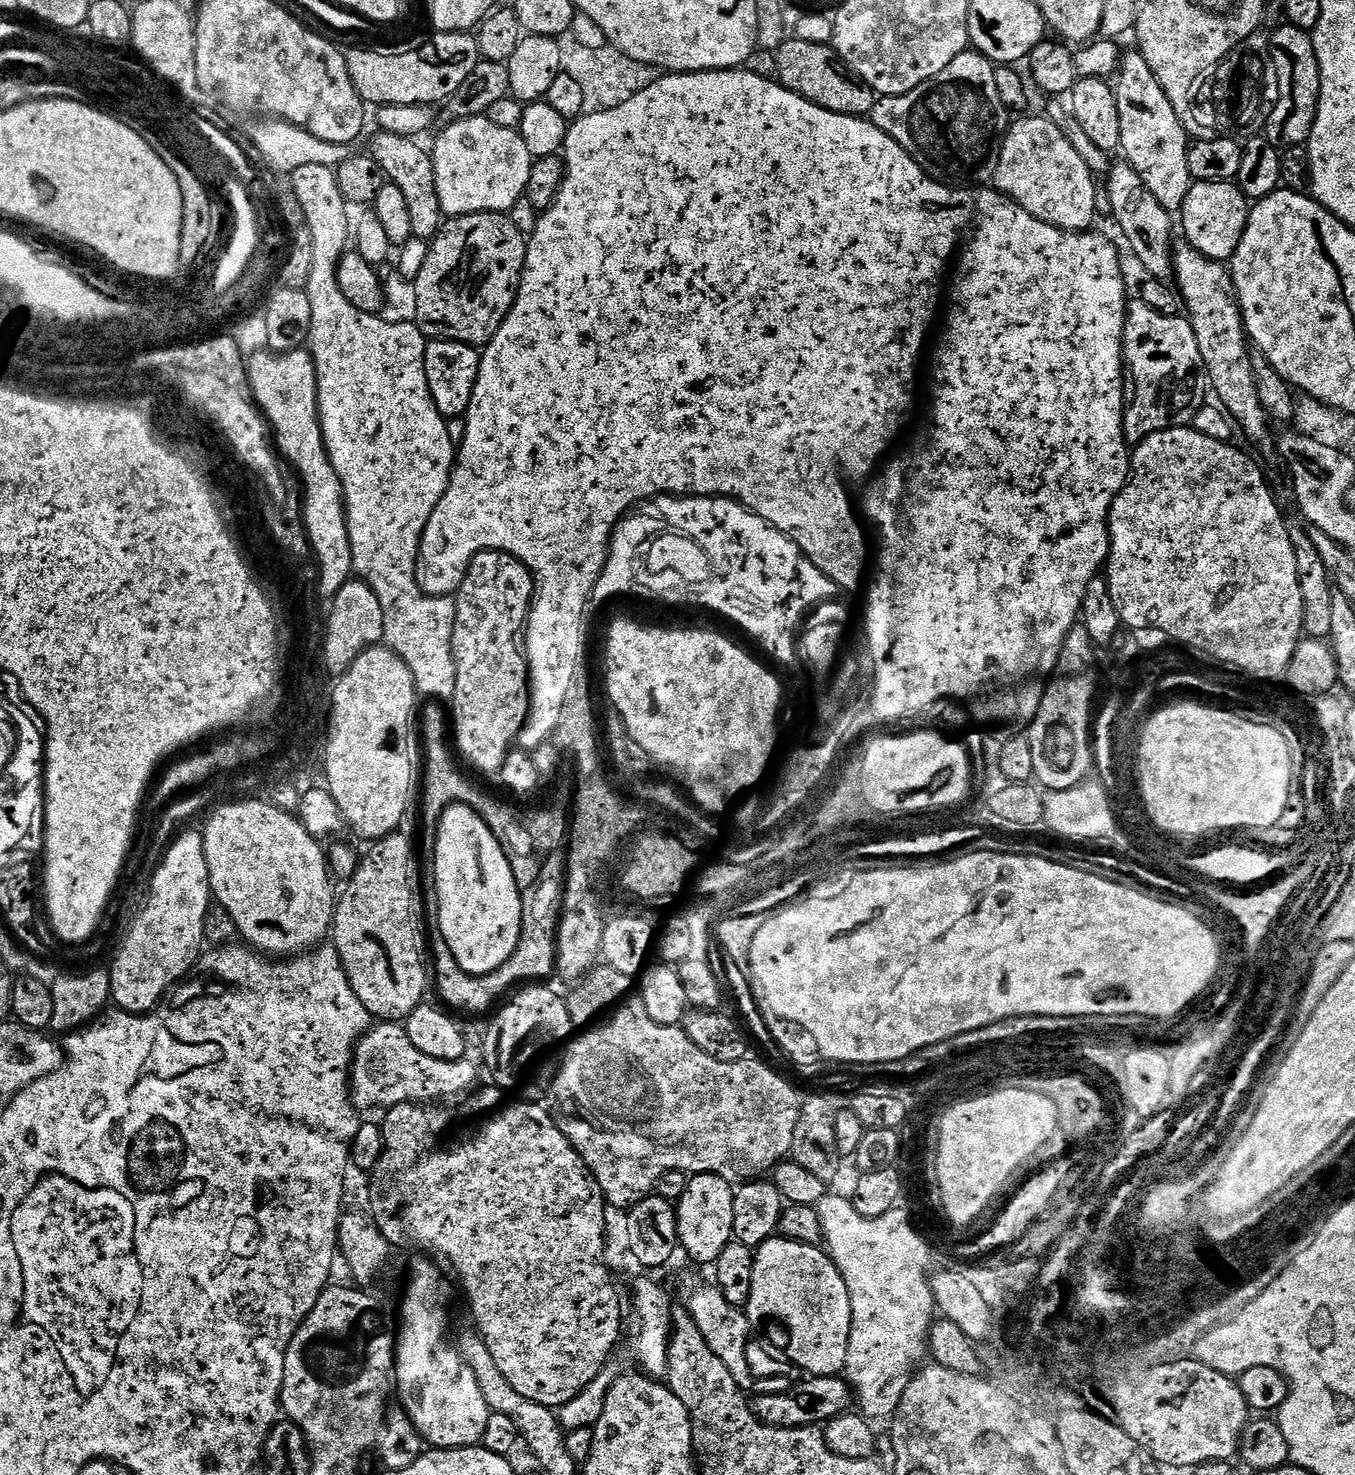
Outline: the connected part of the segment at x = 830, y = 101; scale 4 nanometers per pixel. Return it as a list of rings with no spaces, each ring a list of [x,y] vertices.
[[[788,38],[775,55],[776,73],[774,76],[786,90],[838,114],[864,118],[873,111],[873,93],[859,80],[849,75],[840,57],[836,55],[836,51],[827,43],[815,44]]]

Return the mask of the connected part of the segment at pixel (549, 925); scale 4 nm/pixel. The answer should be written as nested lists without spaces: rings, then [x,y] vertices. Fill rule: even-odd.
[[[539,867],[538,876],[540,877],[540,887],[538,887],[534,894],[530,898],[530,906],[528,912],[523,913],[520,922],[520,936],[518,940],[518,946],[515,947],[510,958],[503,963],[502,967],[498,967],[496,971],[488,972],[482,980],[487,984],[496,984],[495,995],[497,998],[503,997],[508,991],[510,986],[515,987],[517,984],[523,982],[538,982],[540,978],[548,977],[552,972],[556,970],[556,939],[559,927],[559,919],[562,914],[562,907],[560,908],[560,902],[562,900],[562,886],[564,890],[564,881],[566,876],[560,873],[558,868],[543,868]]]

